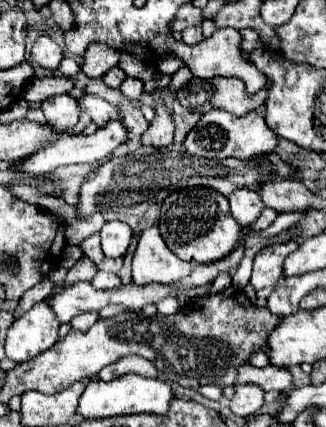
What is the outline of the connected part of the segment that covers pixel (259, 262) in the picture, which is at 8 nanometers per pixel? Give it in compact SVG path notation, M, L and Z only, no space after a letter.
M282 242L272 244L266 250L260 250L254 258L254 270L252 270L252 286L256 290L264 286L276 286L284 278L284 260L290 252L298 248L298 242Z

